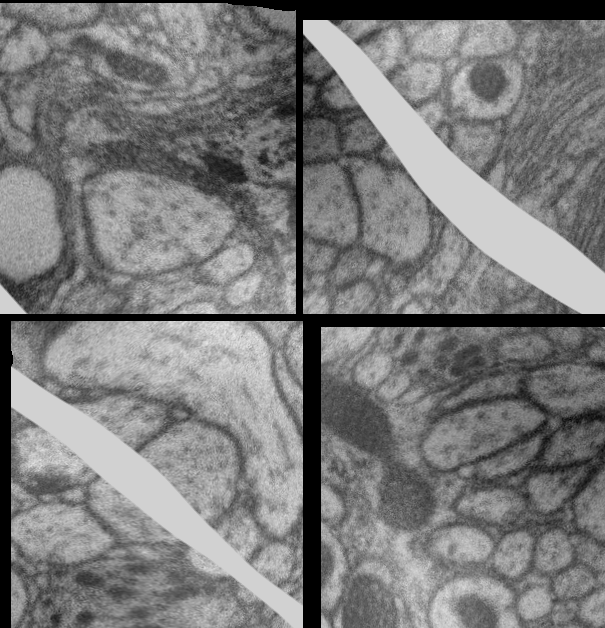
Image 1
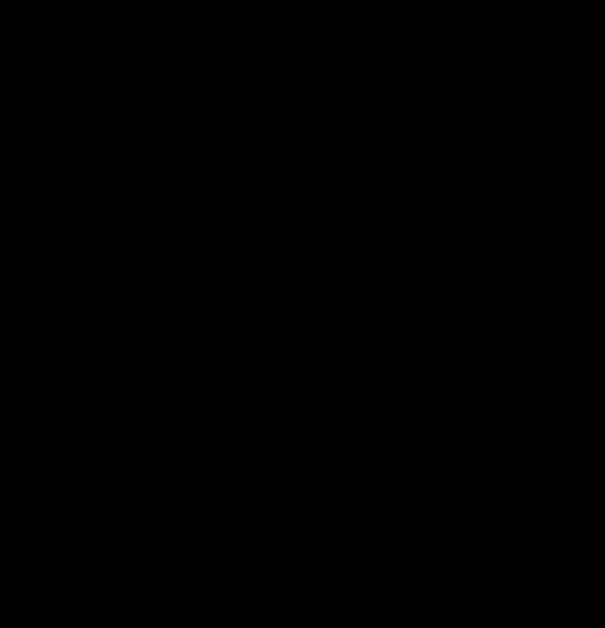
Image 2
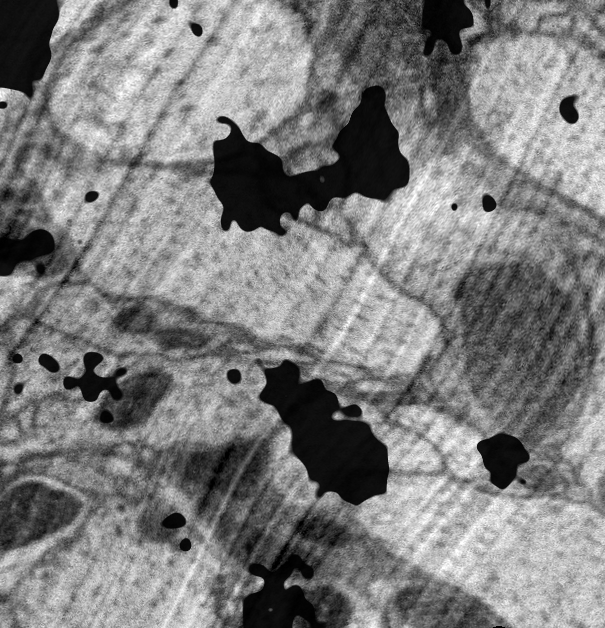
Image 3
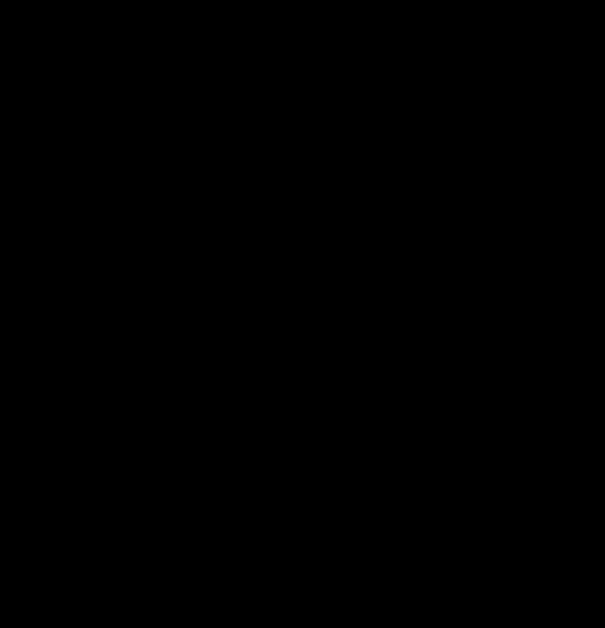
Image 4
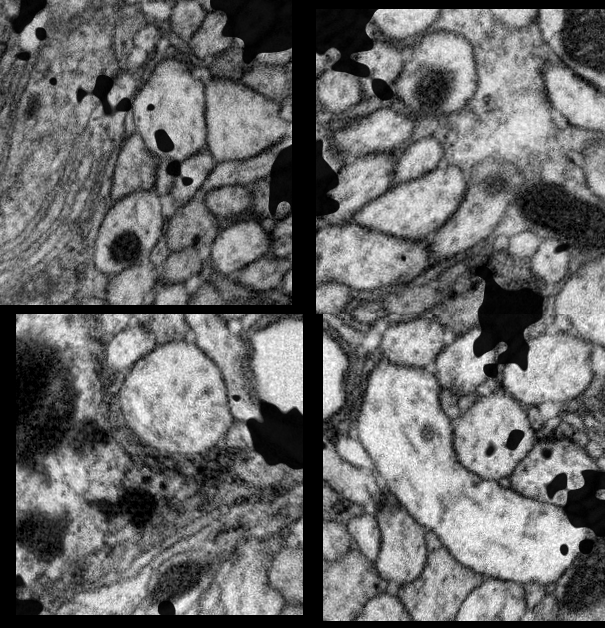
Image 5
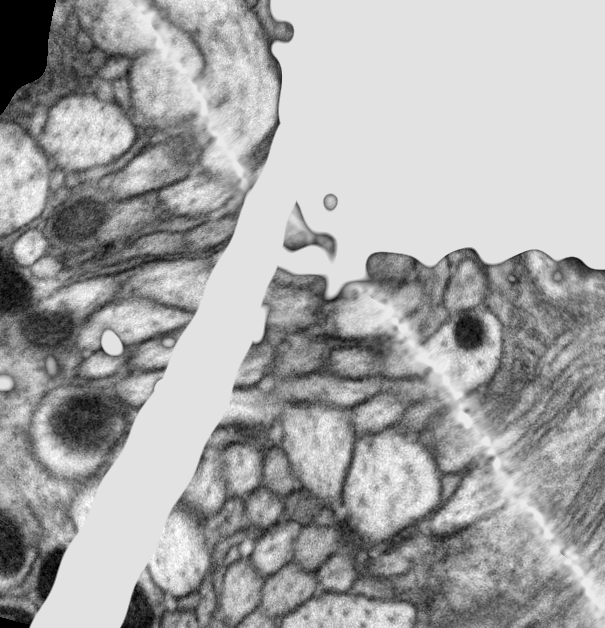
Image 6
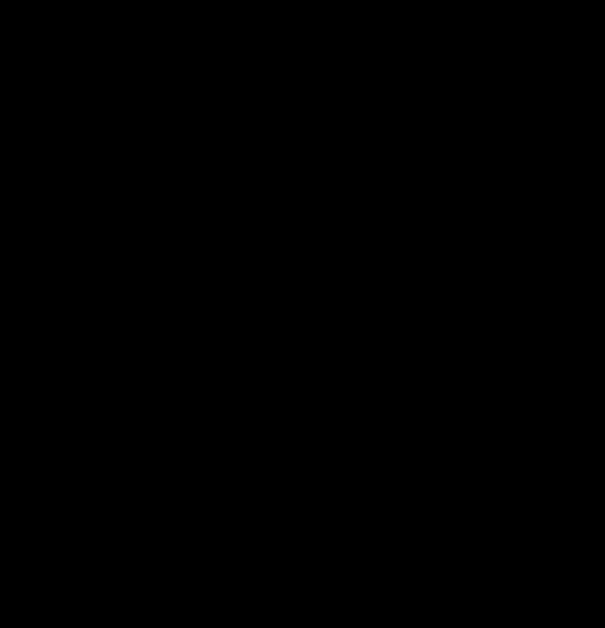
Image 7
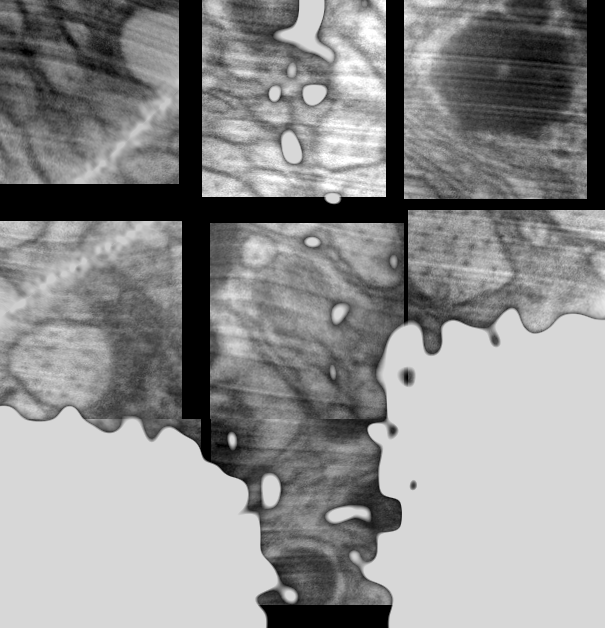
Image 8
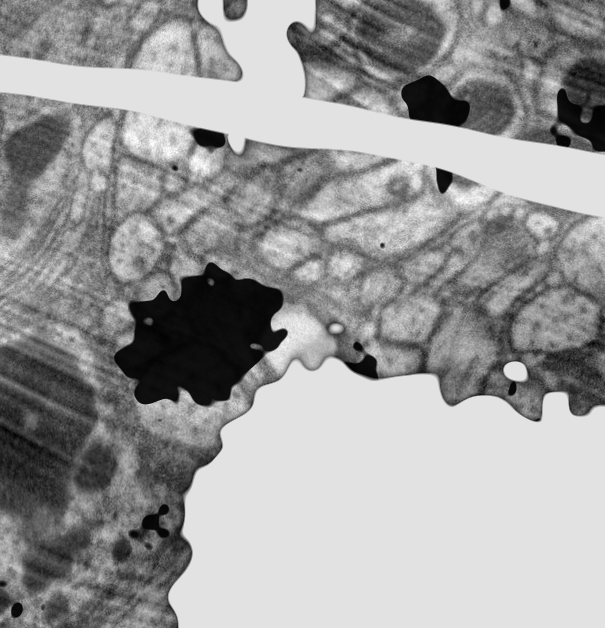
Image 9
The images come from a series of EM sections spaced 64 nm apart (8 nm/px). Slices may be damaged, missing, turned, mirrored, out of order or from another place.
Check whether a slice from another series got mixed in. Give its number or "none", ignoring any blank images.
3

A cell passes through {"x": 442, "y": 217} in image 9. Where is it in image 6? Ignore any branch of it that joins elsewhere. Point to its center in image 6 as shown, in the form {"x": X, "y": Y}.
{"x": 183, "y": 282}

